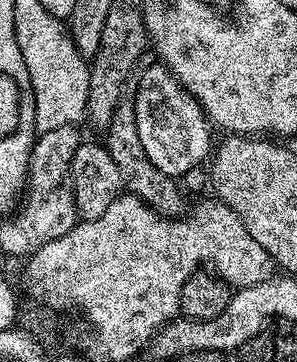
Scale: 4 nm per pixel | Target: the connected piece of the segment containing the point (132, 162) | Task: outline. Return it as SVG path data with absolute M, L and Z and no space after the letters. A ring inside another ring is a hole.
M124 98L116 106L112 122L104 130L104 147L112 154L112 162L120 166L120 176L125 191L131 196L143 200L149 208L154 209L159 216L178 218L183 215L183 193L179 185L169 176L165 176L156 166L152 166L152 158L144 154L144 145L140 143L140 134L136 130L136 114L133 99Z

